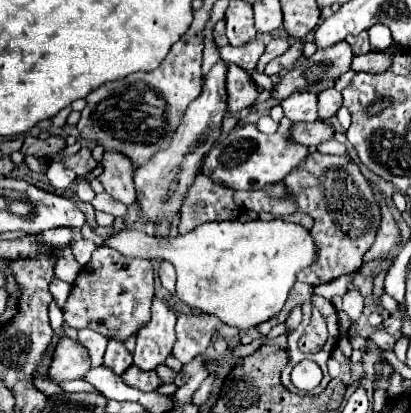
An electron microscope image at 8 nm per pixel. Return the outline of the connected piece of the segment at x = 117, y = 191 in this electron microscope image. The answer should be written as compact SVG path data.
M104 152L102 166L104 166L104 172L98 176L98 182L104 186L104 192L124 202L126 206L136 204L132 162L128 162L128 158L124 158L122 154Z

